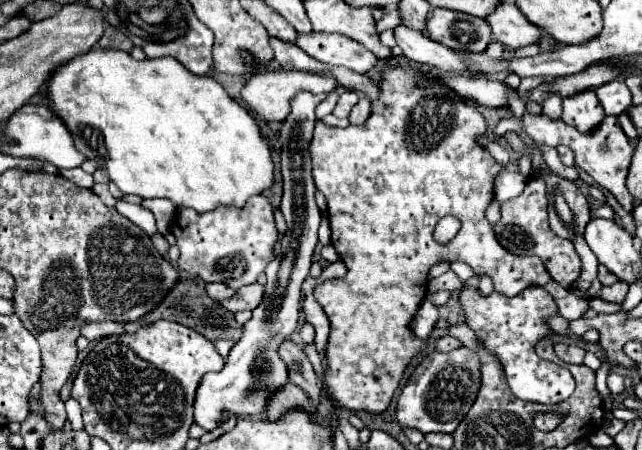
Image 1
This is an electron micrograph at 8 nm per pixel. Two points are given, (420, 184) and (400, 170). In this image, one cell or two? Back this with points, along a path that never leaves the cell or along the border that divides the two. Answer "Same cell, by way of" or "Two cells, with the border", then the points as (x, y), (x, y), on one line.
Same cell, by way of (409, 178)

